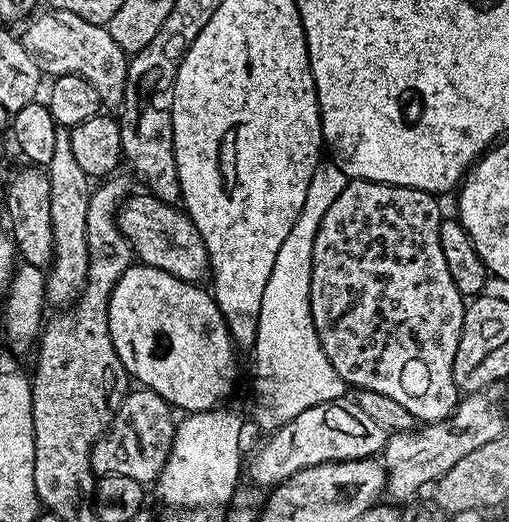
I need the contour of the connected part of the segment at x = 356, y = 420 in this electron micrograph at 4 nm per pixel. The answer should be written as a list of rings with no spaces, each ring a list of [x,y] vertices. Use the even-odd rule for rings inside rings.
[[[342,397],[303,409],[299,417],[291,417],[287,425],[278,427],[266,439],[269,440],[254,453],[253,460],[248,460],[247,475],[264,489],[273,489],[304,467],[380,456],[385,450],[387,428],[366,417],[352,398]]]

